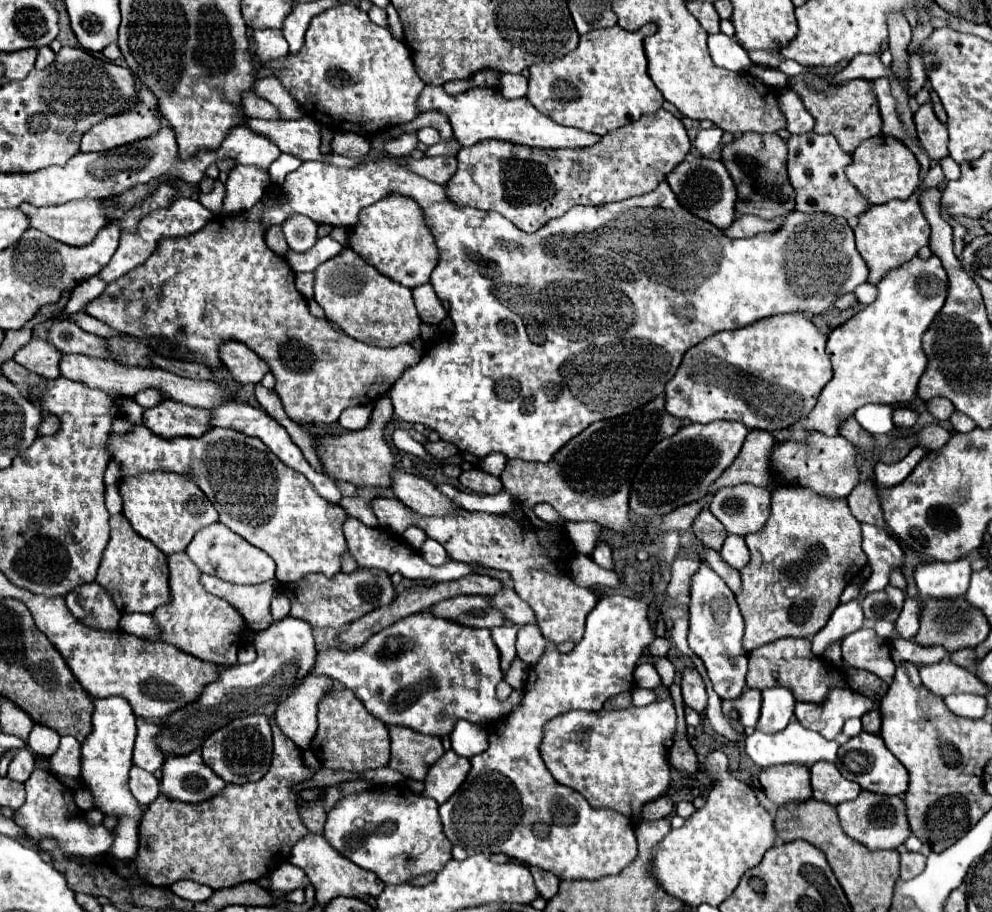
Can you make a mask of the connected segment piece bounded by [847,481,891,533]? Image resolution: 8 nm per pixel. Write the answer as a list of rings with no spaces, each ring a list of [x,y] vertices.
[[[869,481],[859,483],[847,497],[849,501],[849,509],[851,513],[861,521],[861,523],[871,523],[871,525],[879,525],[885,531],[891,533],[891,529],[887,529],[885,521],[883,521],[883,509],[879,505],[877,493],[873,489],[873,485]]]

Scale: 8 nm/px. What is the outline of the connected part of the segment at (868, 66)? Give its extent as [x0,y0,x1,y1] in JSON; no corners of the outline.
[827,55,893,83]

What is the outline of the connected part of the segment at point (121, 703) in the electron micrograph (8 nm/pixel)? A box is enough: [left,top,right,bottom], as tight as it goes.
[81,697,141,859]

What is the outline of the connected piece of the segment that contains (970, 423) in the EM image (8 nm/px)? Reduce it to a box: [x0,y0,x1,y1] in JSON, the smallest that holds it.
[951,411,975,431]

